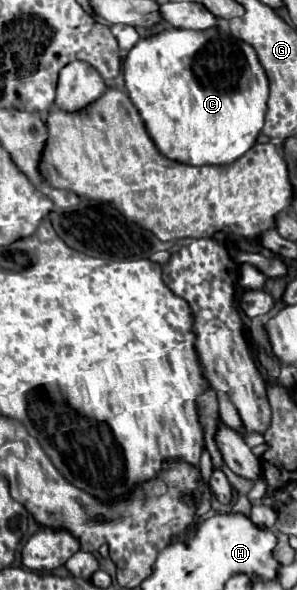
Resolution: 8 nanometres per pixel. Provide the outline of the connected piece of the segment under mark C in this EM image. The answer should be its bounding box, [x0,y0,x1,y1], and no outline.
[123,26,269,166]

